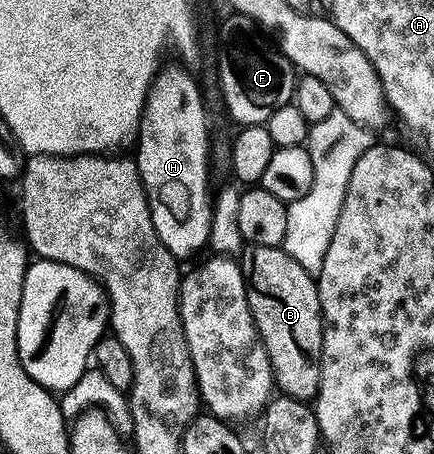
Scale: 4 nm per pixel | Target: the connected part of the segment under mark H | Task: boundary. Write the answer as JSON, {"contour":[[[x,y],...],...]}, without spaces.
{"contour":[[[164,64],[159,72],[156,73],[154,80],[151,81],[151,86],[147,88],[147,101],[143,105],[143,116],[139,118],[137,144],[134,146],[134,149],[133,160],[143,179],[143,186],[147,192],[147,202],[149,203],[153,225],[163,246],[177,259],[193,256],[202,245],[206,246],[210,242],[213,232],[213,226],[211,226],[211,181],[207,178],[211,173],[211,169],[213,170],[213,141],[212,138],[207,138],[207,109],[203,106],[203,93],[199,90],[199,85],[195,82],[195,77],[189,70],[182,69],[179,65]]]}

